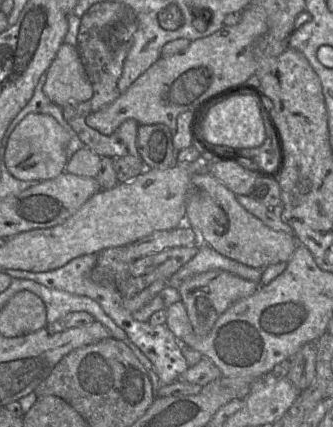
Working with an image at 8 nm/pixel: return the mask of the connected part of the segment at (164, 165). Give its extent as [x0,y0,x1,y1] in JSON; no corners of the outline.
[136,124,178,169]

